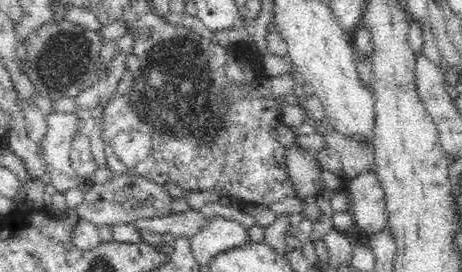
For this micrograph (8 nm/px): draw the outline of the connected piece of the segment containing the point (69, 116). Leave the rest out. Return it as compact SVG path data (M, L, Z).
M75 111L71 113L48 113L48 131L40 143L42 161L46 164L51 181L58 191L67 192L84 182L71 166L69 152L73 138L79 132L80 119Z

